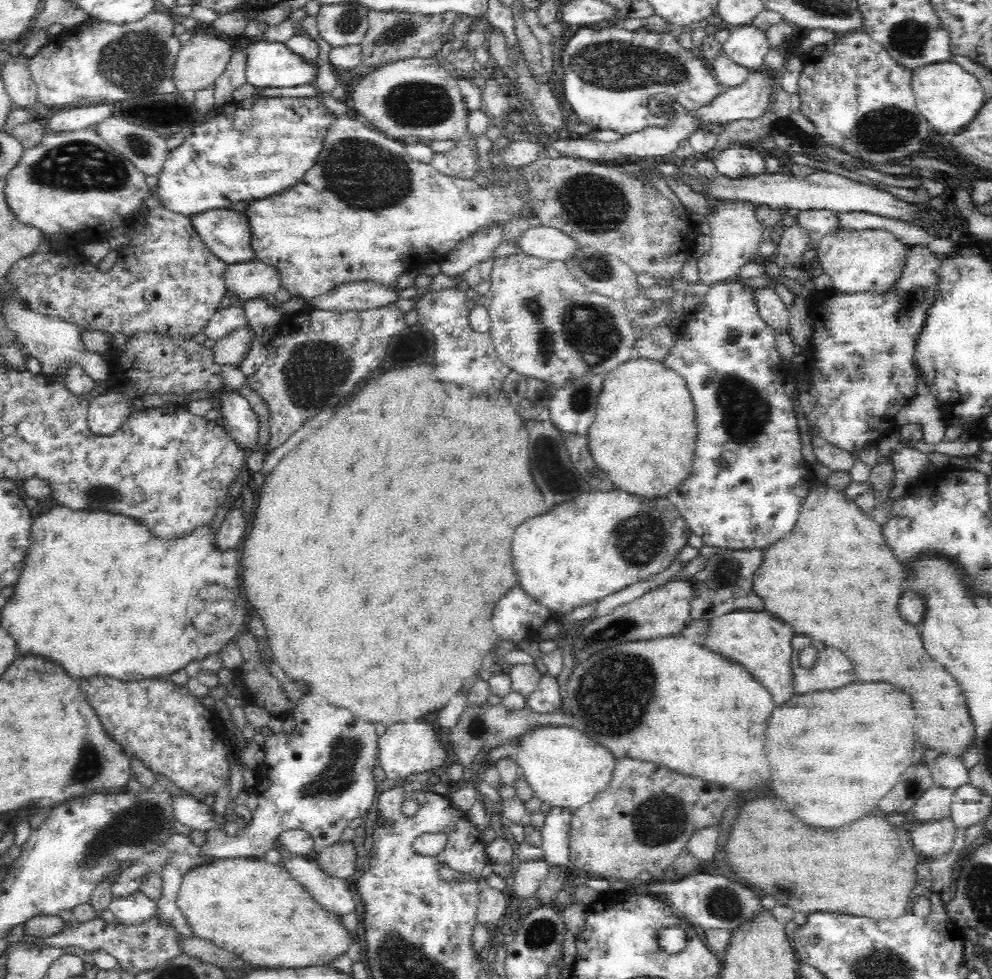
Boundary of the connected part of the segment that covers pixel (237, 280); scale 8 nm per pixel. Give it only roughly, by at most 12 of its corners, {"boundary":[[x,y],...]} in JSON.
{"boundary":[[255,259],[230,265],[227,290],[241,301],[272,297],[278,267]]}

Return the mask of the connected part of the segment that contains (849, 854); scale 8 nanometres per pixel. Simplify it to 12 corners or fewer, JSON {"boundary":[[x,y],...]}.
{"boundary":[[740,808],[724,852],[795,912],[892,920],[918,855],[878,816],[800,824]]}

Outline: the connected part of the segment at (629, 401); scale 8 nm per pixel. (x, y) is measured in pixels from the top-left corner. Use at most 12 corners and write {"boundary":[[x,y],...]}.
{"boundary":[[632,357],[605,375],[587,437],[616,488],[689,477],[682,376]]}

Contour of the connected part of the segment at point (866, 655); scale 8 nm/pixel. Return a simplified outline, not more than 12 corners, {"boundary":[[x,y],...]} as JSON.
{"boundary":[[816,480],[753,582],[764,610],[900,686],[924,748],[975,747],[900,616],[880,524]]}

